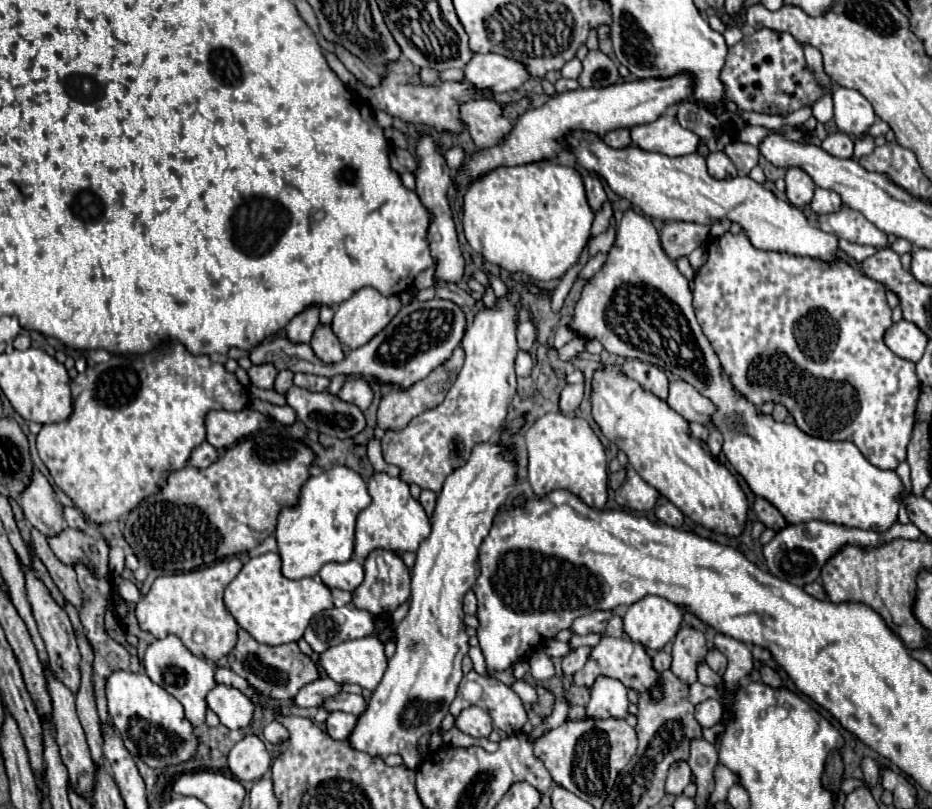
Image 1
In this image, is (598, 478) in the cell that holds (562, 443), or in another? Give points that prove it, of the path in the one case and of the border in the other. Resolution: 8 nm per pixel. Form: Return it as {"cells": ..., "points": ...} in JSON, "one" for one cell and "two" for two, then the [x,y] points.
{"cells":"one","points":[[575,461]]}

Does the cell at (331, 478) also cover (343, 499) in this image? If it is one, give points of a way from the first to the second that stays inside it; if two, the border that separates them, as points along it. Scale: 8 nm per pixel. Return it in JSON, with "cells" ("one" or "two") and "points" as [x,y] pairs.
{"cells":"one","points":[[345,494]]}

